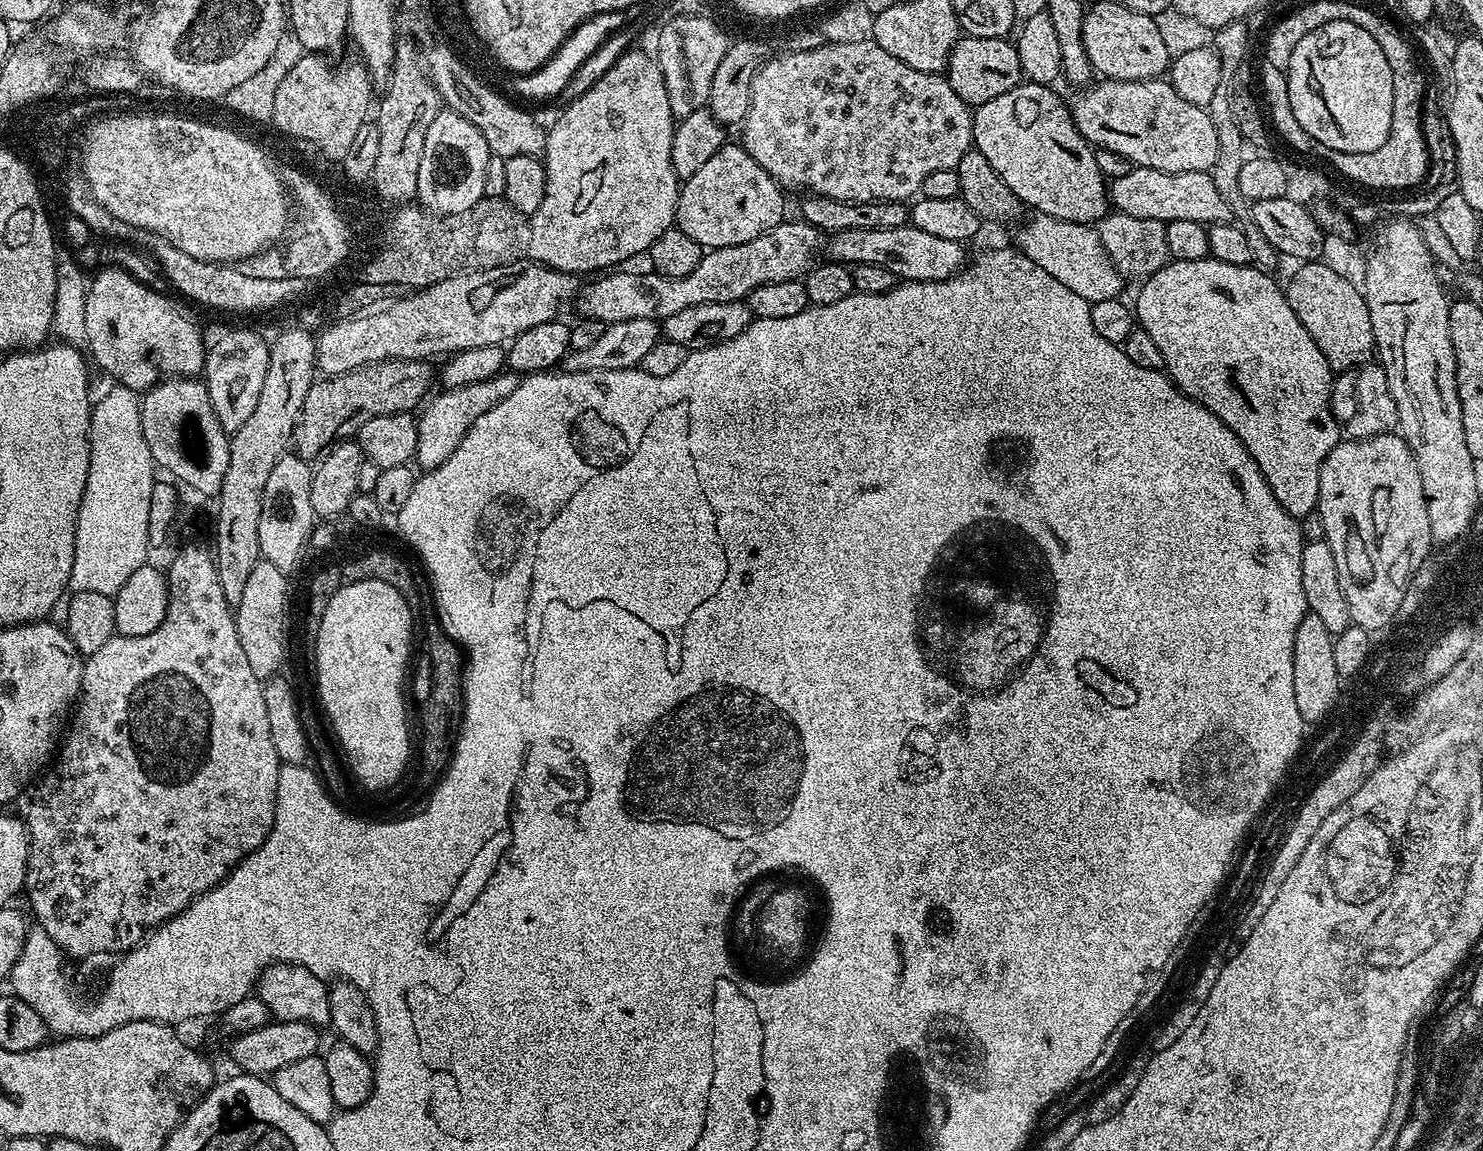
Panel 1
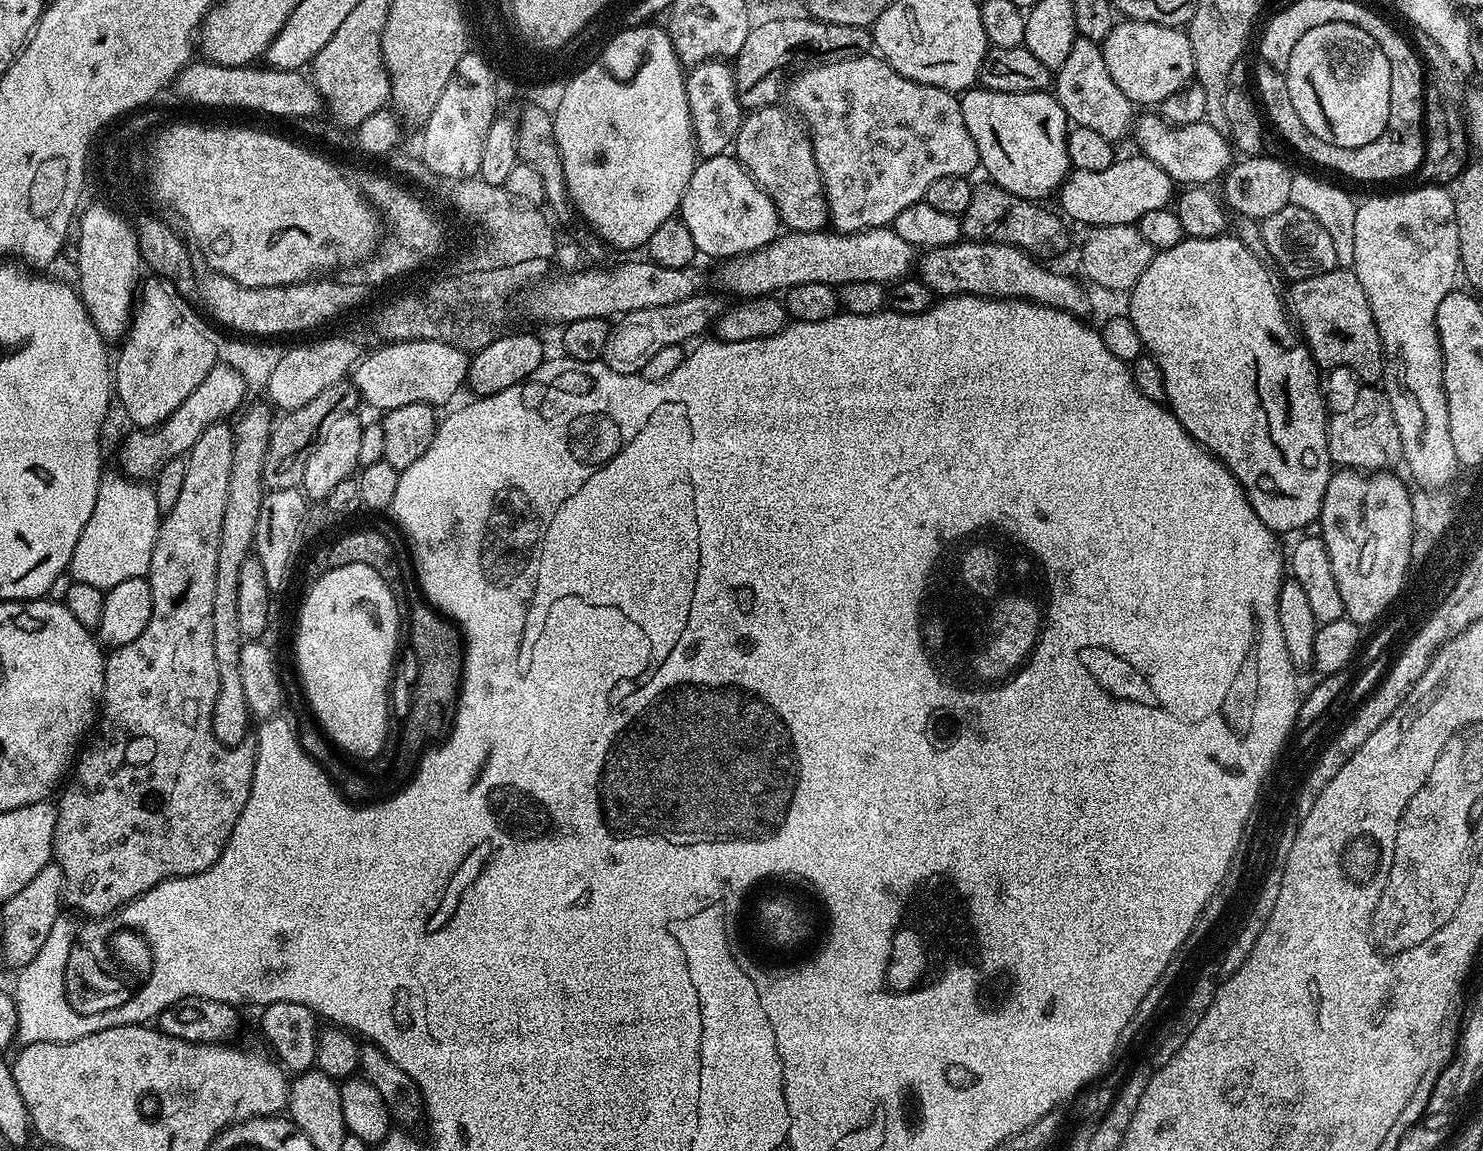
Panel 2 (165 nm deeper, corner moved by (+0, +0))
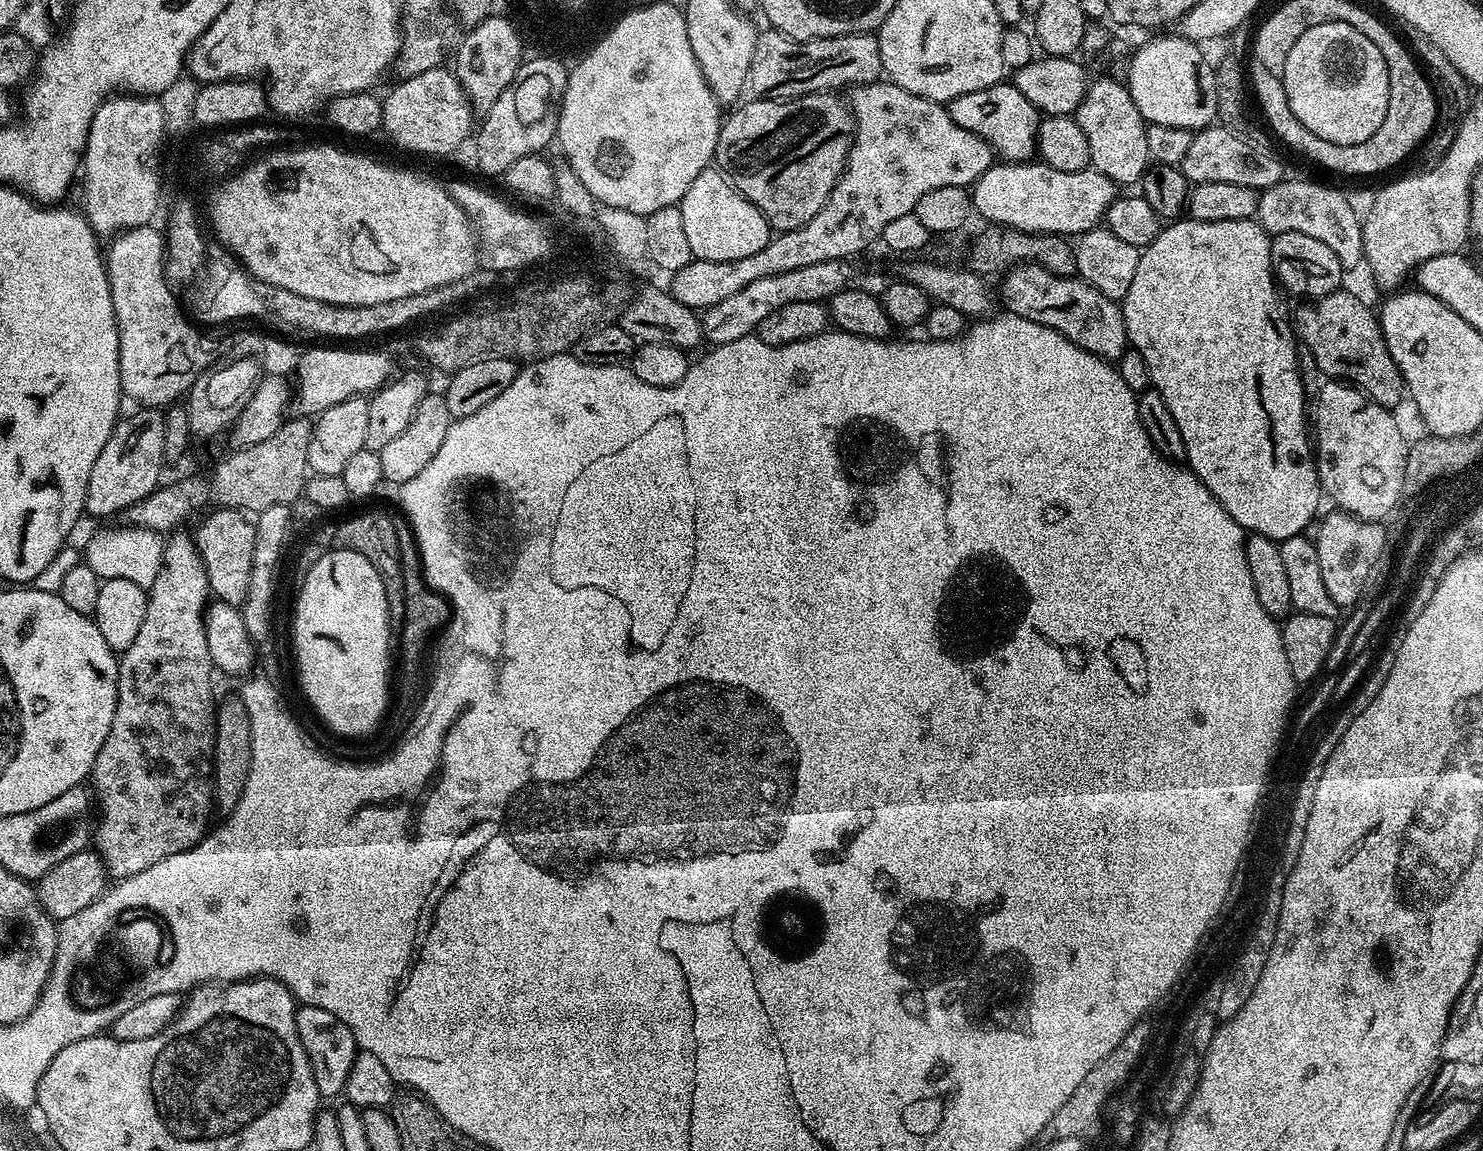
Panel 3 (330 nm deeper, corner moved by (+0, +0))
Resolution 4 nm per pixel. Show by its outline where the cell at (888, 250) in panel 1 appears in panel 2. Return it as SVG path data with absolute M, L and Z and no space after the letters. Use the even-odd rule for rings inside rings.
M961 239L958 244L929 248L919 257L918 278L933 294L940 298L949 296L987 296L994 300L1030 300L1034 304L1045 304L1051 308L1061 308L1072 316L1087 317L1092 308L1088 292L1072 276L1063 276L1060 272L1051 272L1043 268L1037 257L1016 248L1013 244L986 244L982 240Z

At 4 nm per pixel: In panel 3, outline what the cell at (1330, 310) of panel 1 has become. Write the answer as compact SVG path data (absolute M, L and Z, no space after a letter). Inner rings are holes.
M1337 290L1331 292L1330 294L1326 294L1325 296L1313 299L1311 302L1305 303L1308 304L1305 308L1300 308L1296 312L1296 320L1294 316L1294 332L1298 337L1299 343L1301 345L1304 344L1308 347L1308 352L1312 355L1312 360L1317 364L1318 367L1321 368L1322 371L1325 372L1325 377L1335 378L1341 382L1347 382L1349 384L1355 384L1357 388L1360 389L1361 392L1364 393L1365 396L1368 397L1369 400L1374 401L1378 406L1382 406L1386 409L1393 409L1406 394L1406 385L1404 383L1404 379L1402 378L1402 374L1398 370L1398 366L1394 362L1394 358L1390 358L1390 350L1386 346L1386 342L1384 341L1384 335L1382 334L1382 330L1380 329L1380 321L1378 319L1377 313L1375 311L1372 312L1367 308L1366 305L1363 304L1362 301L1359 300L1358 297L1355 296L1352 292L1344 292L1345 290Z

